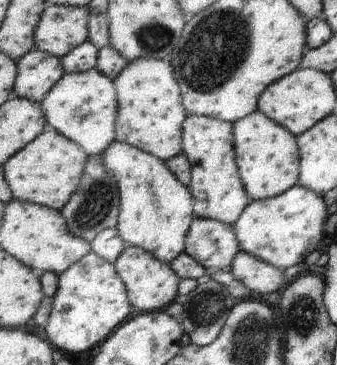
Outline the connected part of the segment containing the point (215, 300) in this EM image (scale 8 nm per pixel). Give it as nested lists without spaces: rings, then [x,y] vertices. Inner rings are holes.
[[[211,279],[196,285],[187,298],[179,319],[197,348],[218,340],[229,322],[232,307],[243,301],[235,297],[224,284]]]

